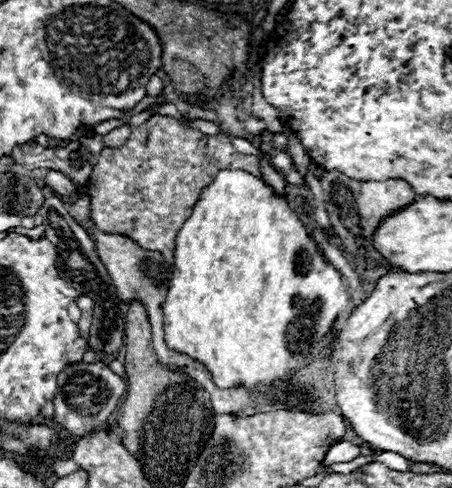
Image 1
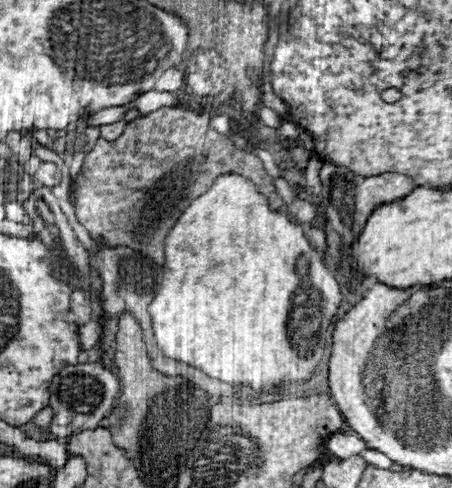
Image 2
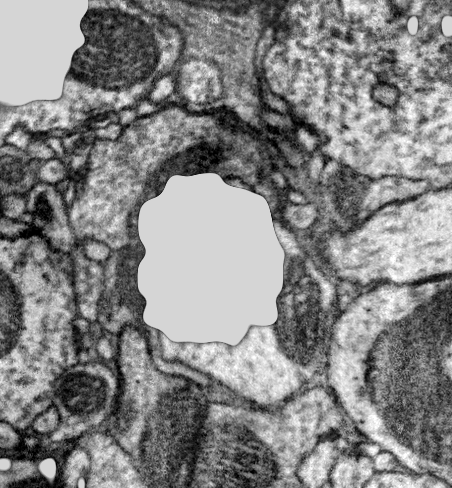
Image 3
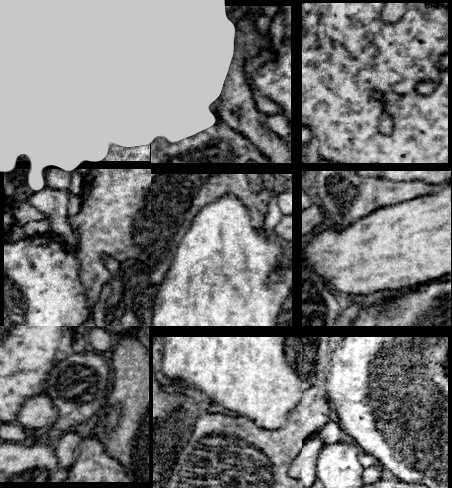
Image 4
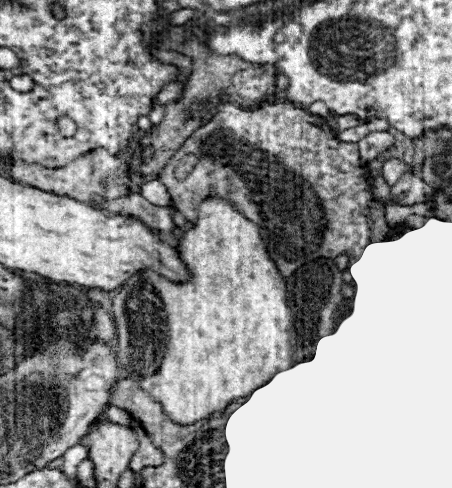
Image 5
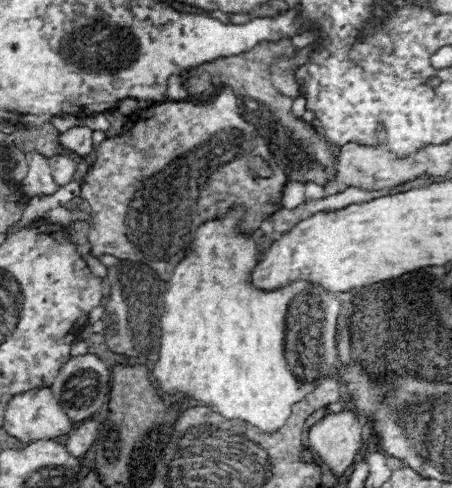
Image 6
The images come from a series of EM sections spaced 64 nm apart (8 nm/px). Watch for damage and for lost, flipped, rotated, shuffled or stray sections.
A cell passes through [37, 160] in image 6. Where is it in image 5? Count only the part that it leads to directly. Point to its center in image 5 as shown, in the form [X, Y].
[410, 190]

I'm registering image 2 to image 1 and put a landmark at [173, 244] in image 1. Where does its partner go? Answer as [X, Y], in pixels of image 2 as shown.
[162, 239]

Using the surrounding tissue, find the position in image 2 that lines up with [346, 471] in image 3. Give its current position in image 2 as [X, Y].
[338, 465]

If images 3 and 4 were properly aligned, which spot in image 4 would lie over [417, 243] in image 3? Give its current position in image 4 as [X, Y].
[413, 248]

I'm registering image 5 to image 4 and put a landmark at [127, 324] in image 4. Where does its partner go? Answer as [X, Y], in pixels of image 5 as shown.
[327, 318]

